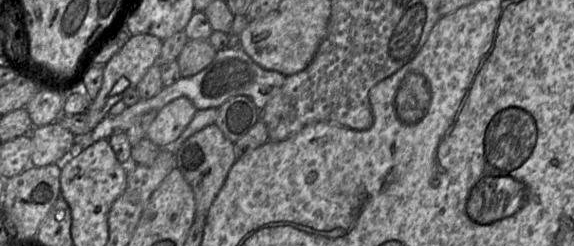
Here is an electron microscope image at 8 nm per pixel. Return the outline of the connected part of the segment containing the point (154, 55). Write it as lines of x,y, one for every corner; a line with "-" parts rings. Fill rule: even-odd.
150,34
132,35
124,46
105,64
102,86
86,111
90,131
107,115
109,109
116,102
122,100
129,90
136,88
138,82
151,66
159,62
162,44
161,39

